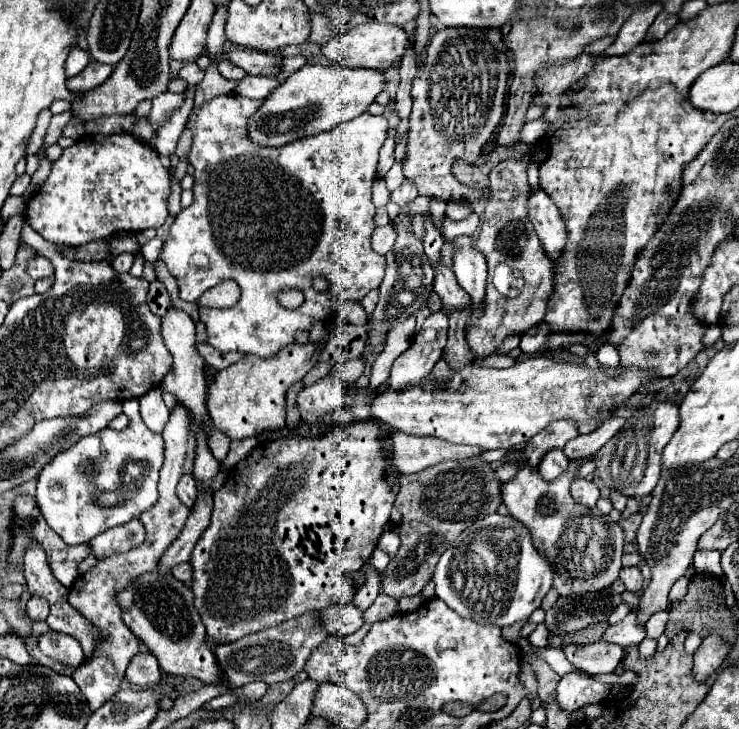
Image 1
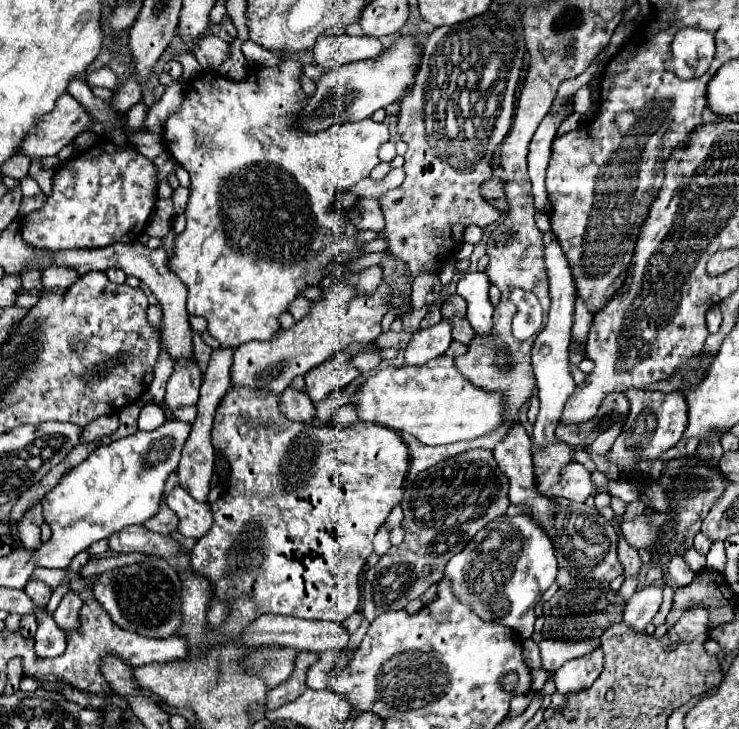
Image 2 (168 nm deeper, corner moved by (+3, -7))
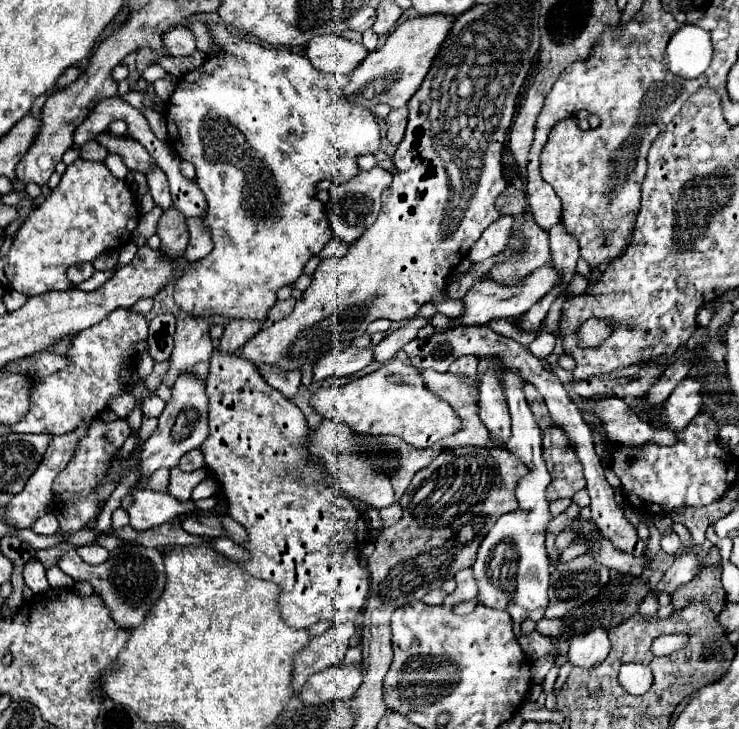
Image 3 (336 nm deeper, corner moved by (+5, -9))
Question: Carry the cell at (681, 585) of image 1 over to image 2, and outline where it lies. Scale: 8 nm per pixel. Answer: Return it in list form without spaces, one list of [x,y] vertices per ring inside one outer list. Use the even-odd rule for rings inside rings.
[[[675,558],[675,560],[669,564],[667,574],[669,574],[671,582],[673,582],[675,586],[679,586],[679,588],[681,588],[681,586],[687,586],[687,584],[693,580],[693,576],[695,576],[695,572],[691,572],[691,570],[687,568],[687,564],[685,564],[683,558]]]

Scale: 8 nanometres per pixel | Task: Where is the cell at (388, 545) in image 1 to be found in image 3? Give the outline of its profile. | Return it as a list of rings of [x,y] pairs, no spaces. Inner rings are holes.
[[[393,502],[391,506],[387,506],[387,508],[381,510],[383,526],[393,526],[393,524],[397,524],[397,522],[401,520],[401,516],[403,516],[403,510],[401,510],[399,502]]]

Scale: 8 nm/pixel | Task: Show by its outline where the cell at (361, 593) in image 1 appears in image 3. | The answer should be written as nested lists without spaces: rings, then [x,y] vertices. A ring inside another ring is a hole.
[[[351,622],[347,624],[349,630],[345,630],[345,624],[331,626],[321,636],[315,636],[303,652],[299,652],[299,656],[295,658],[295,676],[293,676],[293,684],[297,692],[301,690],[301,686],[307,682],[311,674],[343,662],[345,652],[349,648],[349,640],[355,634],[355,626]]]

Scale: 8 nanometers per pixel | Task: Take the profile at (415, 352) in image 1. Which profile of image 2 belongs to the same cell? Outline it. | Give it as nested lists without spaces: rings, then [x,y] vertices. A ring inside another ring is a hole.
[[[441,320],[431,328],[417,330],[405,348],[405,364],[407,366],[427,364],[433,358],[443,356],[449,344],[451,344],[451,330],[449,322],[445,320]]]

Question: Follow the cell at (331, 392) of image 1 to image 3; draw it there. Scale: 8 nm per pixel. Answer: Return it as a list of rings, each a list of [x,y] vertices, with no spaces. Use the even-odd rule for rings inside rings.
[[[345,348],[345,350],[333,350],[327,352],[313,368],[313,378],[323,380],[329,376],[347,376],[353,372],[363,370],[373,362],[373,350],[371,348]]]

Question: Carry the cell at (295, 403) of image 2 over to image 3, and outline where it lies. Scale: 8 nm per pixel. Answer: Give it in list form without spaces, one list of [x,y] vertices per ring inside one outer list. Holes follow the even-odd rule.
[[[261,364],[257,370],[267,380],[267,384],[271,384],[275,390],[279,390],[285,398],[291,398],[301,384],[301,372],[299,370],[297,372],[283,372],[277,366],[271,368],[271,364]]]

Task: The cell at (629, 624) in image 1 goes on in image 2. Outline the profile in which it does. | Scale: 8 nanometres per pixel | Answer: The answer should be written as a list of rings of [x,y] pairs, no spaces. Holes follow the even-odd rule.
[[[653,584],[645,586],[643,590],[639,590],[631,596],[631,600],[625,606],[621,622],[633,630],[645,632],[645,626],[657,614],[659,606],[661,606],[661,590]]]

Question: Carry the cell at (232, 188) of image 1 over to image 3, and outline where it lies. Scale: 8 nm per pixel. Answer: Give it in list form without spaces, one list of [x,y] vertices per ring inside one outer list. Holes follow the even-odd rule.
[[[207,22],[205,26],[209,28],[211,40],[213,40],[213,48],[211,48],[211,52],[207,54],[205,62],[199,68],[195,68],[193,72],[187,72],[185,76],[179,78],[177,88],[169,98],[165,118],[167,118],[167,134],[169,134],[167,140],[169,140],[171,148],[175,148],[175,152],[179,154],[181,160],[187,160],[197,168],[195,182],[203,190],[203,194],[205,194],[205,198],[209,202],[209,212],[207,212],[207,216],[203,220],[211,228],[211,236],[213,236],[215,248],[207,258],[187,264],[185,274],[175,282],[173,298],[175,298],[175,304],[183,312],[187,312],[189,316],[221,314],[221,316],[227,316],[227,318],[267,320],[267,310],[275,304],[277,290],[281,286],[293,284],[301,276],[303,266],[307,264],[307,260],[311,256],[317,256],[323,250],[323,246],[333,238],[333,232],[331,232],[331,228],[327,224],[327,216],[323,212],[323,206],[315,198],[317,182],[329,178],[329,180],[333,180],[337,184],[337,182],[347,182],[353,176],[357,176],[357,172],[359,172],[357,156],[359,154],[373,154],[379,148],[381,134],[379,134],[379,126],[375,122],[375,116],[367,108],[359,108],[355,104],[347,104],[341,96],[337,96],[337,92],[327,90],[327,74],[317,70],[317,68],[313,68],[311,62],[305,56],[281,50],[281,48],[269,48],[269,46],[257,44],[257,42],[247,40],[247,38],[239,38],[225,24]]]

